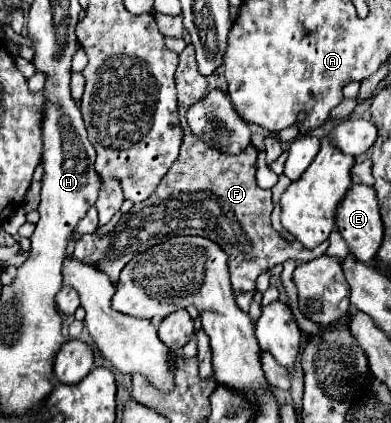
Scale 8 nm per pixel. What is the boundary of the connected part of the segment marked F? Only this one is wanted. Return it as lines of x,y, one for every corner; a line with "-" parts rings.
191,44
179,54
175,84
179,99
180,124
185,130
179,158
167,170
157,190
145,202
135,204
111,232
107,232
105,236
97,232
83,234
81,240
75,244
75,258
83,264
91,264
97,270
105,272
109,280
115,284
123,266
133,256
149,250
151,246
161,244
171,236
203,236
217,242
229,256
227,266
231,286
233,292
239,294
255,290
255,280
263,270
269,270
289,258
301,264
325,254
329,246
327,242
313,250
307,250
305,246
301,246
301,242
289,244
271,228
271,190
261,190
255,182
257,150
253,146
247,146
241,154
235,156
207,146
203,140
191,134
185,112
189,106
201,102
209,94
207,78
203,78
197,70
195,50

